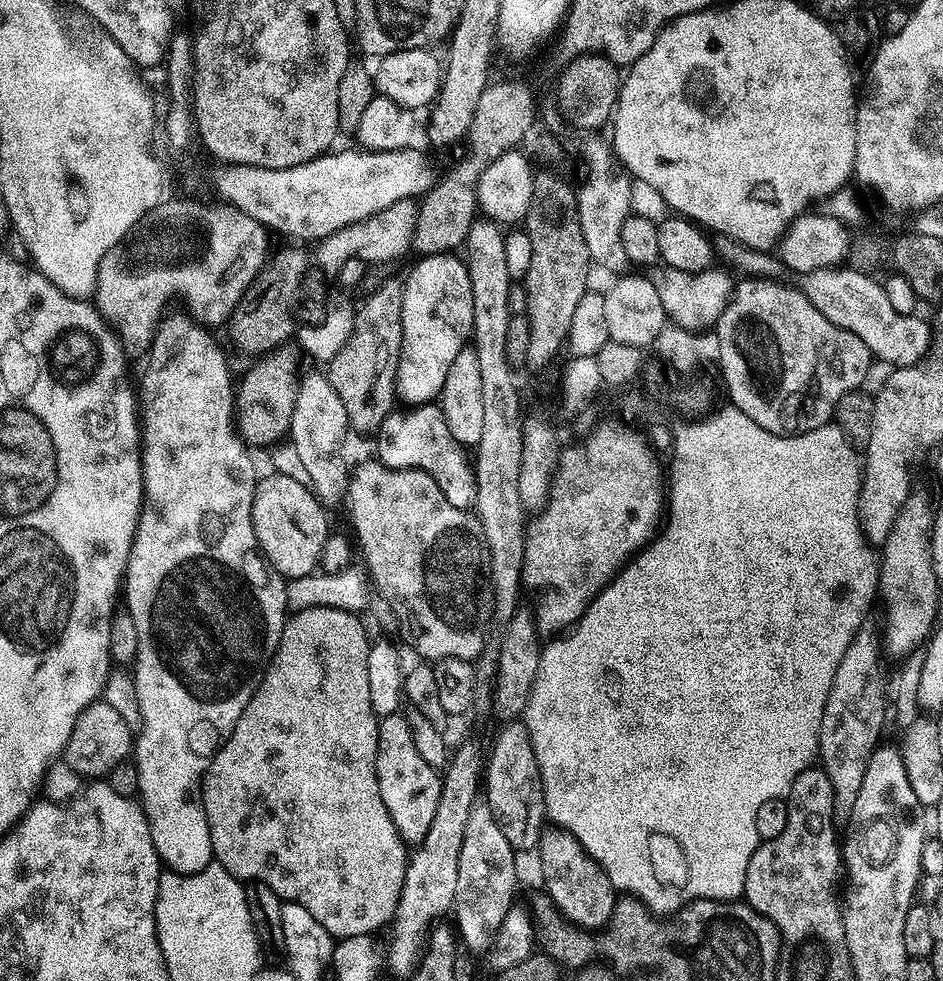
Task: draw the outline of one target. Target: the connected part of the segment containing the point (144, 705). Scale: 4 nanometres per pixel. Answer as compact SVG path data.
M169 311L157 323L156 330L152 334L152 342L146 352L148 365L144 368L142 386L139 385L138 388L142 399L144 507L140 512L140 521L136 524L136 539L132 543L132 553L128 559L122 596L125 601L128 599L126 612L132 616L138 634L134 679L138 706L144 719L144 727L139 729L134 740L134 763L140 787L138 799L148 819L150 838L154 838L154 850L160 855L161 865L167 871L177 872L179 876L189 876L200 872L214 858L210 842L210 826L206 822L206 810L202 799L202 764L199 764L199 760L201 762L211 760L225 738L234 730L242 710L246 710L246 702L250 702L250 698L255 694L257 686L264 677L264 671L276 652L290 609L286 598L288 585L285 577L272 569L272 565L264 559L256 542L252 511L258 475L256 476L256 464L250 454L252 452L245 443L243 435L239 431L236 433L236 424L232 421L234 376L232 380L231 374L228 373L228 360L224 357L219 342L208 333L211 331L195 315L187 311L171 312Z

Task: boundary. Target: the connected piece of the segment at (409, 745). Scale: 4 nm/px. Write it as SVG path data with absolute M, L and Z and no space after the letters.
M407 715L382 716L379 721L376 777L382 802L386 802L386 810L390 810L390 818L404 841L422 841L426 830L430 830L430 822L434 822L434 810L438 810L441 777L437 769L430 767L422 754L418 754Z

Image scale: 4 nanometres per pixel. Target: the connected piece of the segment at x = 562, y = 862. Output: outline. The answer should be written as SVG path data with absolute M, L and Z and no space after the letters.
M555 826L545 827L540 833L540 843L538 853L540 852L540 872L544 875L544 888L548 891L547 899L551 901L557 912L564 917L570 924L575 924L581 929L588 928L603 929L608 921L612 919L612 911L618 899L617 889L613 888L610 878L604 873L598 862L586 854L581 845L561 828Z

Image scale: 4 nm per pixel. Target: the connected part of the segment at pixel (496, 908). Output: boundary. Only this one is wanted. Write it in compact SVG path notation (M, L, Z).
M478 802L466 818L466 834L462 834L462 850L458 854L458 886L454 901L459 939L472 952L493 947L499 937L506 914L514 906L516 896L516 859L518 853L506 842L506 834L498 830L494 814L486 802Z

